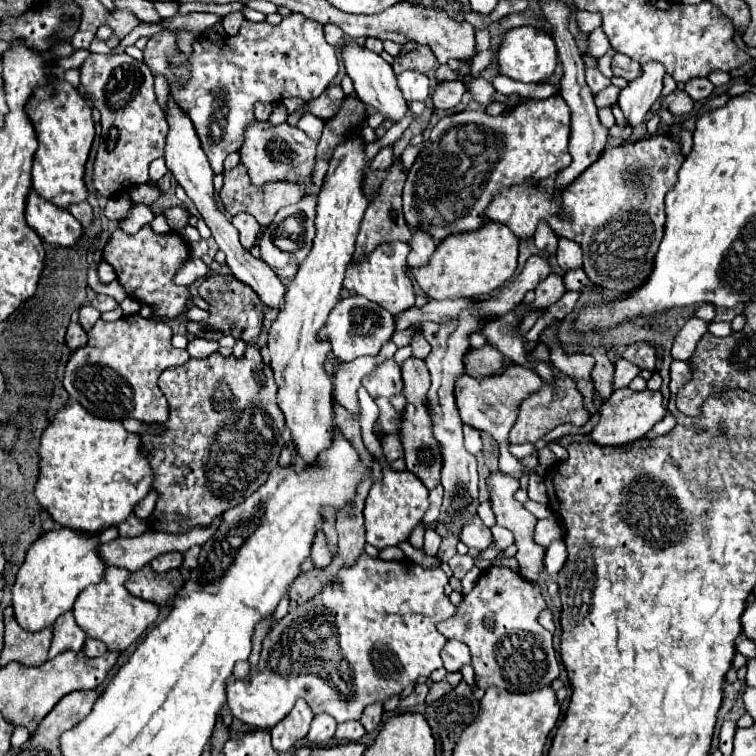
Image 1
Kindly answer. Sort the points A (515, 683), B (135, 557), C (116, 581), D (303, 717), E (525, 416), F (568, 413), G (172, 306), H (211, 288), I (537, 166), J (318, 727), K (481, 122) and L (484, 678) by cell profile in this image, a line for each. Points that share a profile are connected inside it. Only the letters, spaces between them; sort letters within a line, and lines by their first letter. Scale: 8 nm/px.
A L
B
C
D
E F
G
H
I K
J

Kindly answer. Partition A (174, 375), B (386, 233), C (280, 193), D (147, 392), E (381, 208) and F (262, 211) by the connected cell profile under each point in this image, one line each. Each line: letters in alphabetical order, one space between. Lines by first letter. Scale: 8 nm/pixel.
A
B E
C F
D

